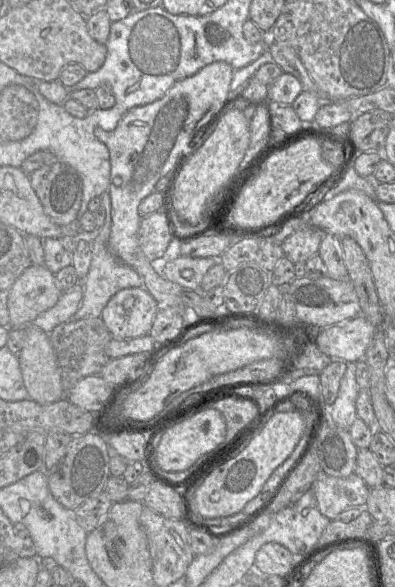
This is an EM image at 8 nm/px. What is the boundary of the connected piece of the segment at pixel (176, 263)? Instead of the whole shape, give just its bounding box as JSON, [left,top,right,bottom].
[163,255,218,290]

